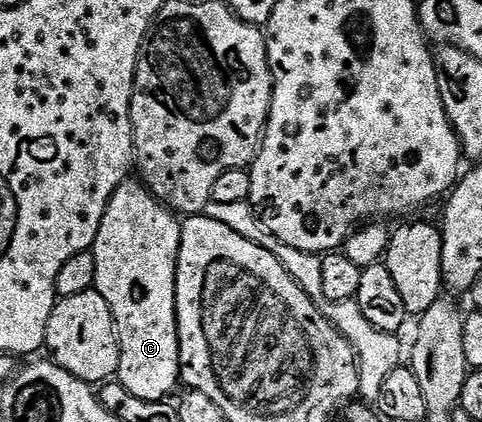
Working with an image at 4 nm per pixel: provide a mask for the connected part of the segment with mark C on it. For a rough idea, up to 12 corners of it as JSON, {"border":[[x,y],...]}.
{"border":[[144,184],[111,195],[93,284],[131,397],[181,376],[181,221]]}

